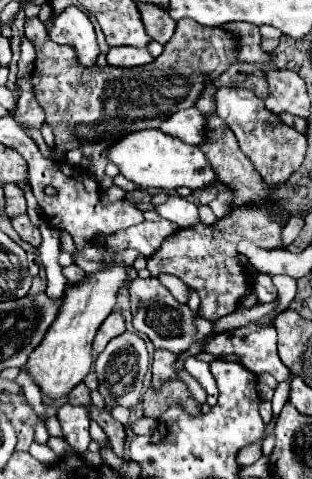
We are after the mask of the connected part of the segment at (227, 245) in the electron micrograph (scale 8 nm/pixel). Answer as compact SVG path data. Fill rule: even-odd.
M236 207L234 213L226 219L218 219L216 225L198 223L188 229L178 229L172 233L162 247L148 257L146 269L156 277L160 273L170 273L180 277L188 287L192 287L200 297L200 315L208 321L216 321L220 317L236 311L240 297L248 291L250 279L242 271L236 255L236 245L242 239L250 239L266 249L278 249L282 237L282 227L272 219L266 219L262 211L254 211L254 207Z

